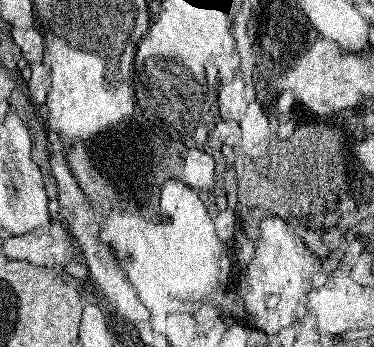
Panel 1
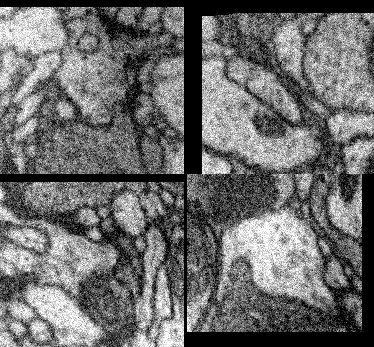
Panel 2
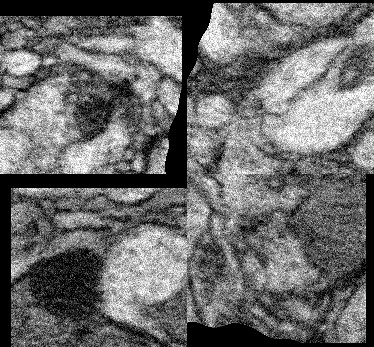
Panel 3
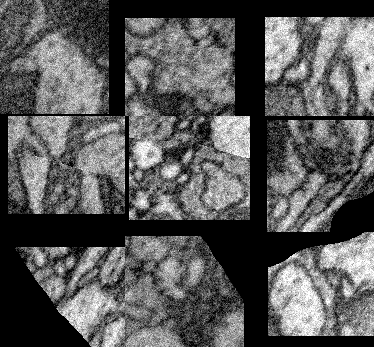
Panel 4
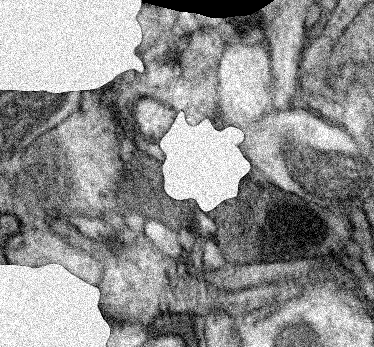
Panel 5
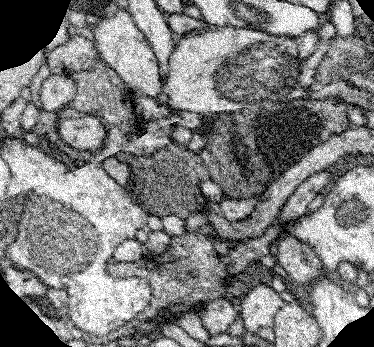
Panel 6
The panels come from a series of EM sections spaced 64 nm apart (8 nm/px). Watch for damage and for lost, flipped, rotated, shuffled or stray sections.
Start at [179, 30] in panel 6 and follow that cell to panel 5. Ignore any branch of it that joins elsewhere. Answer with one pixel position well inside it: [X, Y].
[328, 108]

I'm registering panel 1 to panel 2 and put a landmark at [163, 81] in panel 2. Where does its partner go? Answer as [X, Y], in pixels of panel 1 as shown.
[204, 258]

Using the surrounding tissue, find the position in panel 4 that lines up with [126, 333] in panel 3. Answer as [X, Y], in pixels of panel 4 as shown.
[32, 37]

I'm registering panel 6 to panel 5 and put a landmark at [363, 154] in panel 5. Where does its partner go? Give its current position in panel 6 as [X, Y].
[261, 38]

